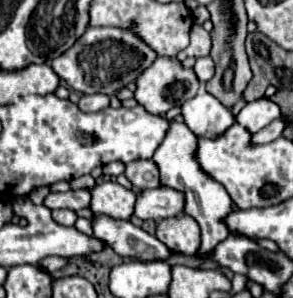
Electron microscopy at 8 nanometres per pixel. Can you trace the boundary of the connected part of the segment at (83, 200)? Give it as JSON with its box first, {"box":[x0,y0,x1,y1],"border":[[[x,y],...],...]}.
{"box":[45,190,91,210],"border":[[[69,190],[63,194],[55,194],[51,192],[45,198],[45,206],[47,208],[69,208],[69,210],[81,210],[81,208],[89,208],[91,204],[91,190]]]}

